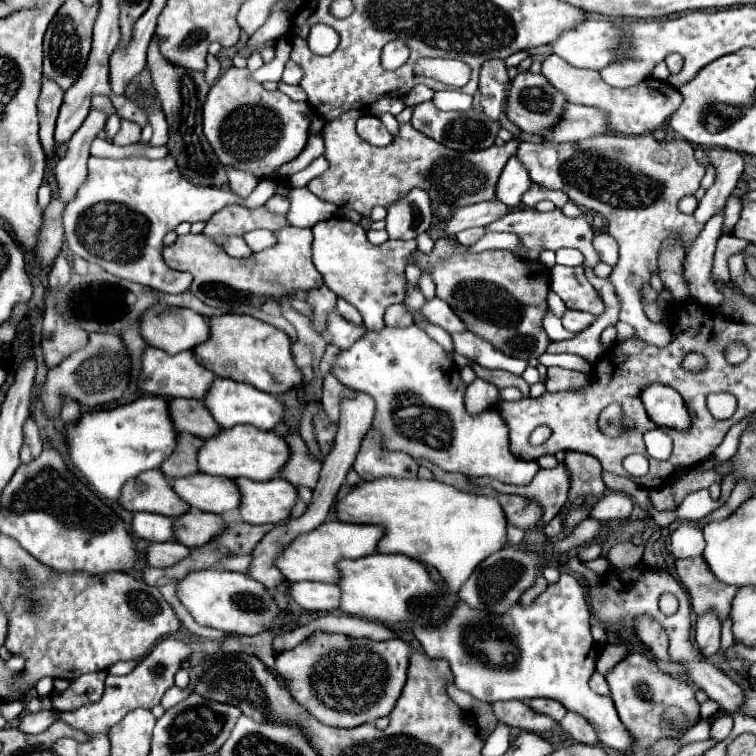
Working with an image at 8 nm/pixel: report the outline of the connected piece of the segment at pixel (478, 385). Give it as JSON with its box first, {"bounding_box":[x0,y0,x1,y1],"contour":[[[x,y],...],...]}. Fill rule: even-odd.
{"bounding_box":[465,379,499,415],"contour":[[[475,379],[465,391],[465,407],[469,415],[479,415],[495,405],[499,389],[483,379]]]}

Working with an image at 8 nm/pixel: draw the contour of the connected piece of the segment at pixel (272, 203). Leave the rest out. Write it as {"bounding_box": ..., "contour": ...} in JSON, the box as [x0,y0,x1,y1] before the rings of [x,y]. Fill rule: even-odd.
{"bounding_box":[267,195,289,213],"contour":[[[273,195],[269,199],[269,205],[267,205],[271,211],[277,211],[277,213],[287,213],[289,211],[289,199],[287,197],[279,197],[279,195]]]}

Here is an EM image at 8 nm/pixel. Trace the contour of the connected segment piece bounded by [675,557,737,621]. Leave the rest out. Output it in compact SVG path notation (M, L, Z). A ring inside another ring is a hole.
M703 557L675 559L675 569L691 597L691 605L697 615L715 611L719 615L719 621L729 617L731 599L737 587L717 581L707 569L707 563L703 561Z

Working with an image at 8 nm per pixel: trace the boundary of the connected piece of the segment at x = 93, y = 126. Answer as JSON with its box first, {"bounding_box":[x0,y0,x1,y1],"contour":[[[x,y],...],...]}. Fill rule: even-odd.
{"bounding_box":[55,109,107,201],"contour":[[[91,109],[83,125],[77,133],[67,141],[65,155],[55,165],[55,179],[59,183],[59,197],[71,201],[85,181],[87,175],[87,159],[89,159],[89,145],[97,137],[97,133],[105,127],[107,113],[99,109]]]}

